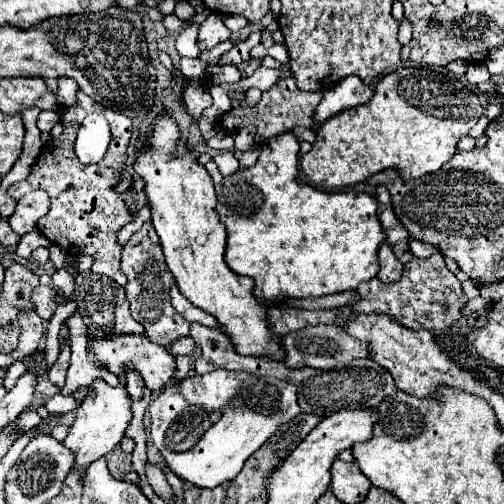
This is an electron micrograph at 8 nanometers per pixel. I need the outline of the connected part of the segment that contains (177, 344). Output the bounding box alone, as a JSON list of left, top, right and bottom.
[171,336,195,356]

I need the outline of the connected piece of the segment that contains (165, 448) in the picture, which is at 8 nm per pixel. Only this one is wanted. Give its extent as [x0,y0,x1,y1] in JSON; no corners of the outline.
[149,370,299,488]

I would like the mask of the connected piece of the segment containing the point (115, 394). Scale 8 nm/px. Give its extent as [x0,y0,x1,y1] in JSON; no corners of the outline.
[63,378,133,468]

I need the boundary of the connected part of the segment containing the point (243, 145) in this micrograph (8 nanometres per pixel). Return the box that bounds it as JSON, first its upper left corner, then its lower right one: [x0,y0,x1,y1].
[235,126,255,152]

